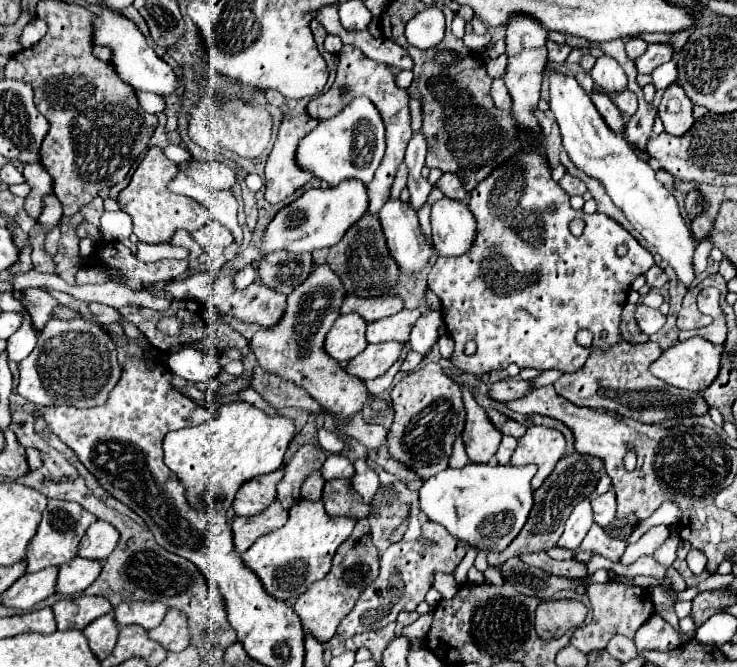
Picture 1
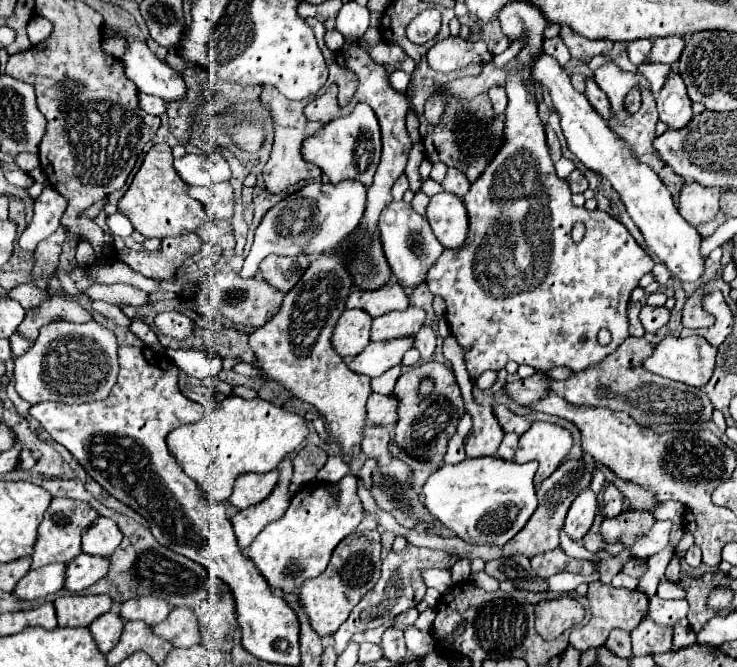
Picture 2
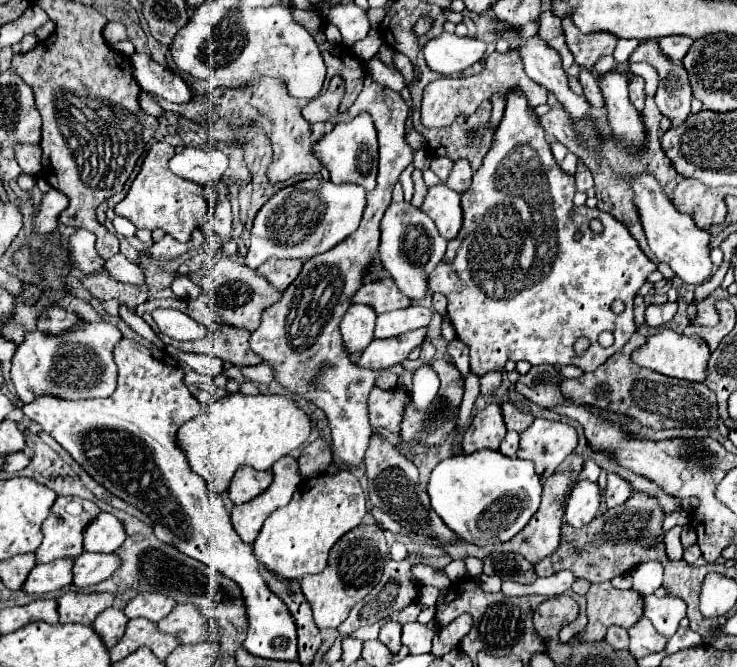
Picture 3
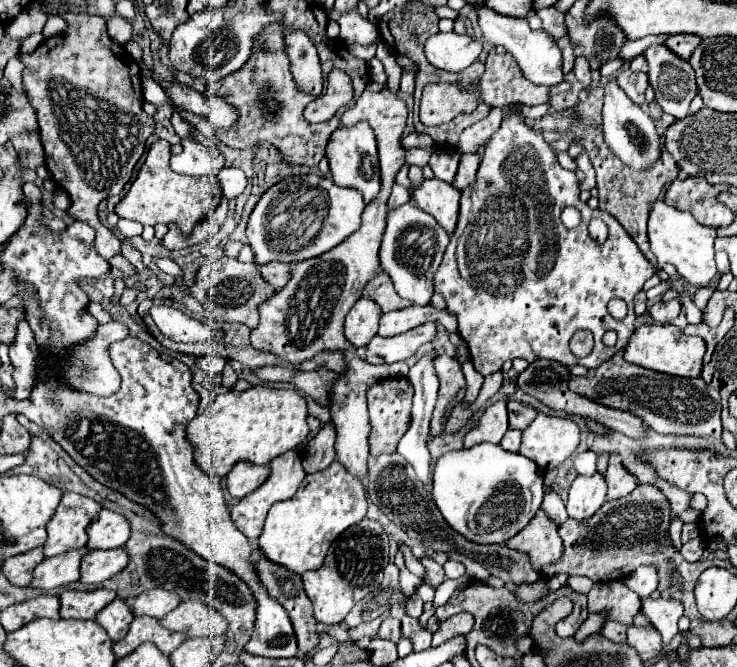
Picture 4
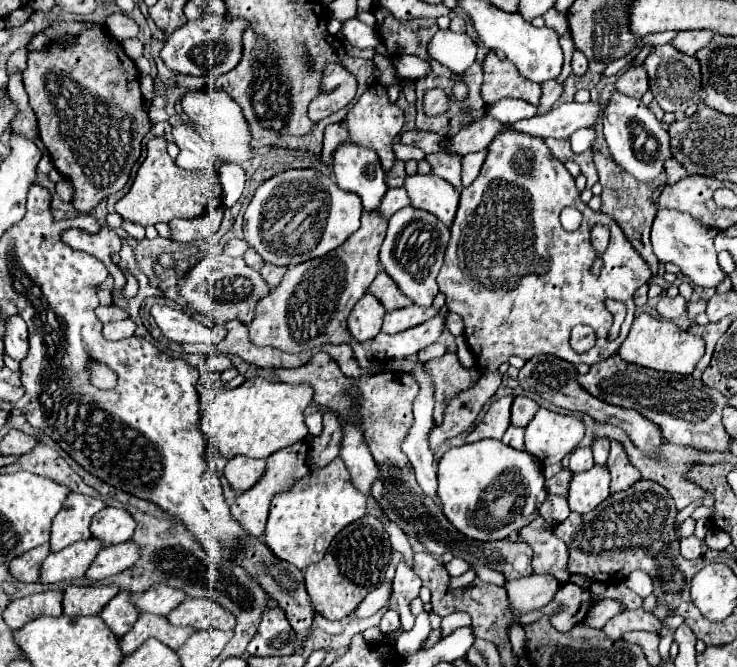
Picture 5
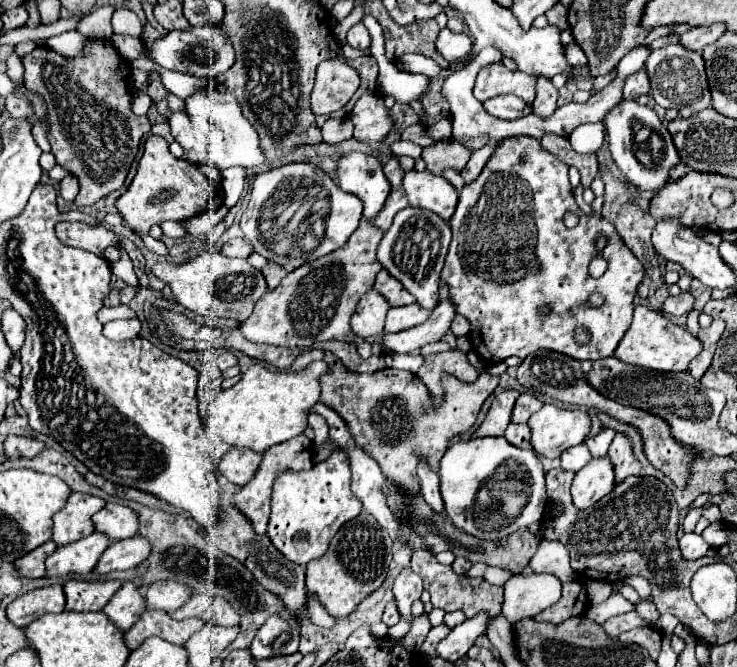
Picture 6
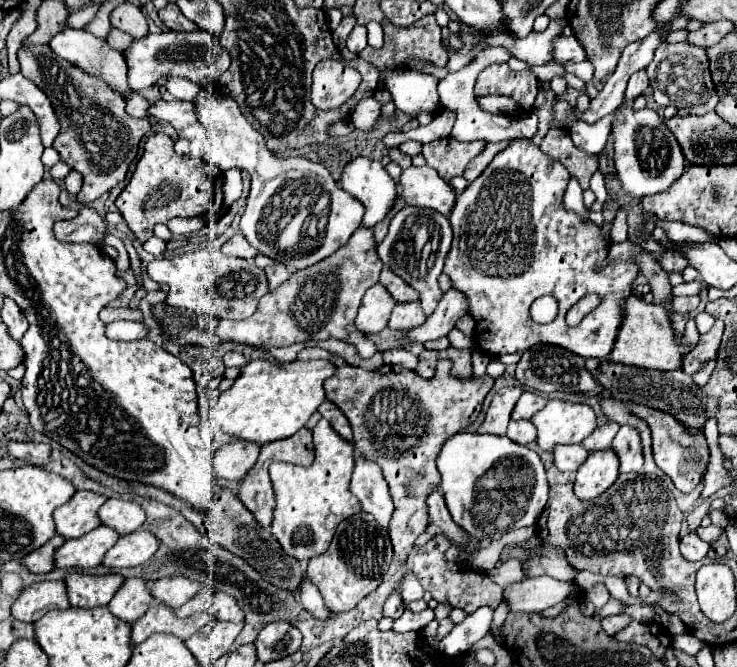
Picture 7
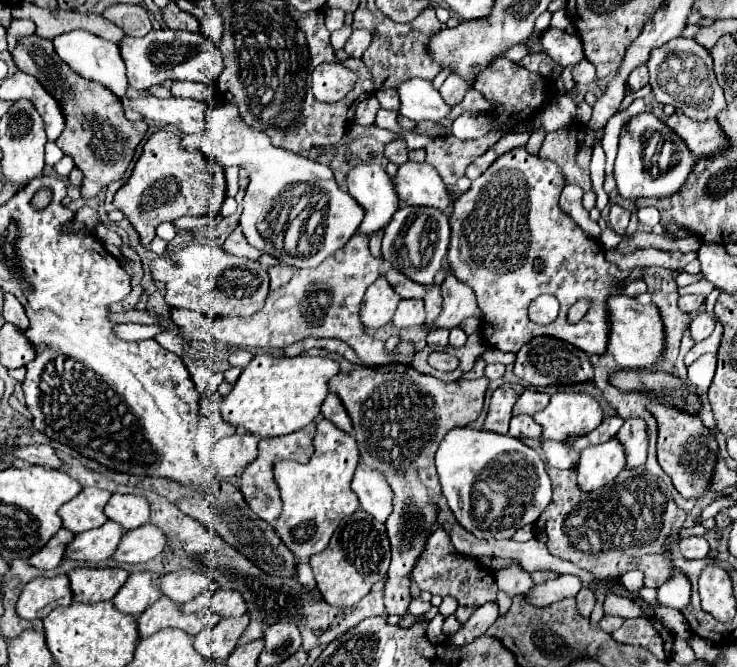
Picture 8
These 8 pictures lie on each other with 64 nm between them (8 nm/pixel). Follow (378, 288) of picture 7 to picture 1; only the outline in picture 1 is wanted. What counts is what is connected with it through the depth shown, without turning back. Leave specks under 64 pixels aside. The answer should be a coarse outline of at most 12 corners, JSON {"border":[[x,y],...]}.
{"border":[[342,314],[326,336],[326,352],[352,360],[368,346],[368,322]]}

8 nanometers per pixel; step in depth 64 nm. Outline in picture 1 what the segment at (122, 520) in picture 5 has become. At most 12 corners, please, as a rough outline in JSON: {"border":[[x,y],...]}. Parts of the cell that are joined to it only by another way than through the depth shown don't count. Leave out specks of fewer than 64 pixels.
{"border":[[96,520],[78,554],[106,560],[120,540],[118,530]]}

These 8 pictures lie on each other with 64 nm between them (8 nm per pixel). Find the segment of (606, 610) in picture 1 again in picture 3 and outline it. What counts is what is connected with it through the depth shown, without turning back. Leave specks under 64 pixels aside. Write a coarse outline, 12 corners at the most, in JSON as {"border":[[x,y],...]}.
{"border":[[592,584],[586,598],[584,642],[602,640],[612,624],[642,618],[642,596]]}

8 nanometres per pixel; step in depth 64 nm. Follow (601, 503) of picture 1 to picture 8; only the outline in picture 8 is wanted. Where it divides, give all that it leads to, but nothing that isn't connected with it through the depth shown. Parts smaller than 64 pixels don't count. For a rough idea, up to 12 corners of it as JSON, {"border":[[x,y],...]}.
{"border":[[642,418],[624,420],[620,442],[628,466],[646,462],[648,426]]}

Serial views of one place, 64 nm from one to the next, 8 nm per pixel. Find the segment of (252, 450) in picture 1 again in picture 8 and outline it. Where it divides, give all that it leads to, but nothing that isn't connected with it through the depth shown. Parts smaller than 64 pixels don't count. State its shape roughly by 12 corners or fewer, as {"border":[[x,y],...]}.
{"border":[[256,354],[220,416],[258,436],[310,424],[328,356]]}

